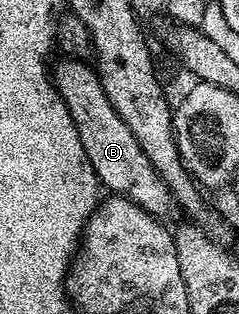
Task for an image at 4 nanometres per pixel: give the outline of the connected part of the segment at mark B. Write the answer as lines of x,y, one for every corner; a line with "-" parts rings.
62,57
58,66
51,70
53,87
58,96
67,104
67,112
75,124
75,132
79,132
79,140
83,144
83,152
97,174
98,183
109,189
113,196
129,198
148,214
162,220
168,219
169,209
174,209
175,199
167,188
167,184
155,172
151,160
147,160
147,152
139,148
139,140
135,140
135,132
123,124
119,112
111,108
111,100
103,92
103,84
96,69
88,61
78,58

